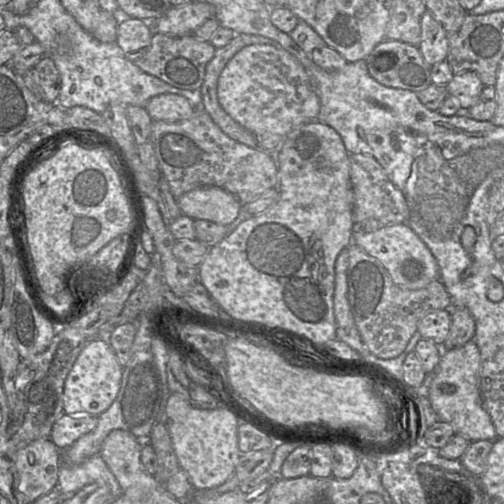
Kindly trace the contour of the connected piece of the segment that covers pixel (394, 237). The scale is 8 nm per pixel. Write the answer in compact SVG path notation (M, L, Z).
M406 224L383 226L369 233L355 233L352 243L364 250L368 255L376 258L388 271L392 281L402 289L417 290L426 287L439 279L439 268L436 259L425 243Z

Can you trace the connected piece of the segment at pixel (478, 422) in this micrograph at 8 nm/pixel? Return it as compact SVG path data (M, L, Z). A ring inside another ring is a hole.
M473 341L463 346L443 351L437 368L431 375L428 399L439 420L450 424L456 434L468 441L490 440L497 438L495 427L483 408L479 389L480 349Z

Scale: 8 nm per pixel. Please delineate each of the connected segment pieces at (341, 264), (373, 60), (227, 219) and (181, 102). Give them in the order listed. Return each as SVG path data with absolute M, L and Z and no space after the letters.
M344 249L339 253L335 262L333 305L336 323L336 339L346 343L349 347L359 353L362 358L366 358L368 348L362 341L356 328L347 297L346 270L348 258L348 251L347 249Z
M384 39L365 58L369 75L378 83L418 93L432 84L430 69L419 48Z
M218 187L196 188L182 195L177 203L182 215L219 225L232 223L242 206L234 195Z
M164 93L152 97L145 109L153 121L176 122L191 118L196 107L181 95Z

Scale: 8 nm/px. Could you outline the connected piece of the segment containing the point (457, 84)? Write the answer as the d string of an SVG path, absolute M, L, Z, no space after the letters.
M471 71L454 74L452 80L446 84L448 97L462 109L469 109L475 105L484 87L479 77Z

